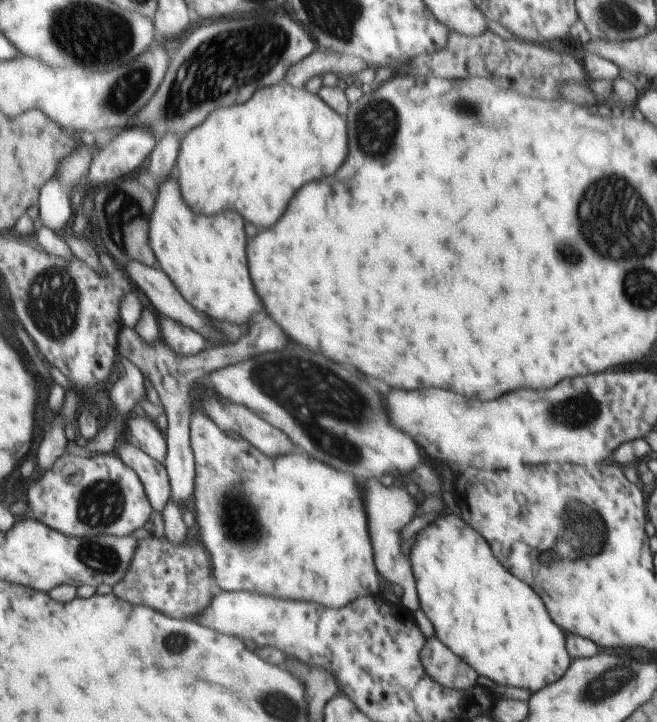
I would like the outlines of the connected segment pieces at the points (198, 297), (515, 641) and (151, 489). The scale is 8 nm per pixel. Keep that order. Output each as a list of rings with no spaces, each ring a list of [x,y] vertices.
[[[177,174],[161,181],[155,208],[151,214],[151,248],[163,270],[171,276],[183,298],[189,298],[199,312],[220,321],[249,322],[253,312],[261,312],[263,304],[255,292],[247,262],[247,232],[239,212],[225,210],[215,216],[201,216],[181,196]]]
[[[443,512],[423,532],[417,532],[409,550],[419,609],[432,624],[434,636],[476,673],[497,682],[537,692],[563,676],[569,666],[563,632],[549,620],[539,596],[523,582],[507,574],[493,558],[485,540],[463,522],[463,516]]]
[[[119,442],[119,456],[140,476],[152,508],[161,513],[172,496],[172,480],[167,464],[155,460],[129,442]]]

